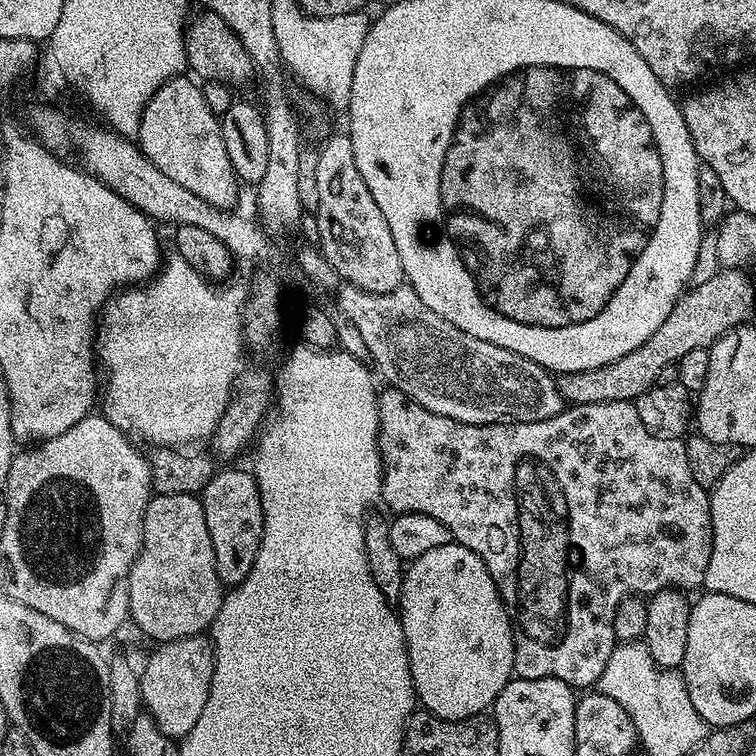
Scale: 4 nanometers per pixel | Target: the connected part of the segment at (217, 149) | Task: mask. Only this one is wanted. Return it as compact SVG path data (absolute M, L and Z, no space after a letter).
M191 75L170 78L150 98L140 119L138 147L166 178L198 194L210 206L225 210L237 207L238 181L230 166L230 154L226 154L226 142L222 142L220 121L207 105L201 85Z

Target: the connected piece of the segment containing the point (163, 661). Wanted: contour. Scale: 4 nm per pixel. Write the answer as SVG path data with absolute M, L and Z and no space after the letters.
M207 635L187 636L177 640L163 641L148 656L144 672L139 673L140 698L147 715L162 730L162 734L183 738L194 730L206 698L210 694L210 682L216 665L216 653Z

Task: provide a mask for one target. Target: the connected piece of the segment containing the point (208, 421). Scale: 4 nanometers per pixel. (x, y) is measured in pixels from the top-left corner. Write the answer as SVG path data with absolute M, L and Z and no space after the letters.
M172 254L172 257L163 261L162 267L151 280L143 286L129 286L113 295L112 299L104 305L99 317L96 335L94 337L94 356L102 369L102 404L104 408L102 415L115 428L120 429L125 434L141 436L144 440L153 440L160 448L179 449L180 444L192 444L195 440L207 441L212 435L212 431L218 426L222 414L226 410L228 401L234 392L234 385L241 375L242 367L240 363L244 360L244 348L246 349L244 338L244 309L246 305L246 288L240 284L225 283L217 286L204 276L200 276L179 254Z

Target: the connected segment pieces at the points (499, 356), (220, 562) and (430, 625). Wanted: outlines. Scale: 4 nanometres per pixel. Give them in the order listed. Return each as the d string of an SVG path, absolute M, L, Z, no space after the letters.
M341 283L334 301L358 328L369 359L384 376L384 382L402 390L434 414L454 418L463 424L498 424L507 420L521 424L554 418L566 407L565 398L556 385L556 376L548 369L514 350L494 346L494 342L486 342L482 338L474 338L474 334L466 334L466 330L458 330L458 326L430 310L411 285L403 284L386 294L374 294L353 284Z
M228 466L225 472L217 471L205 486L202 503L206 514L206 527L214 548L214 562L218 578L224 586L241 584L258 558L258 546L264 529L262 498L251 471Z
M455 542L439 544L434 550L426 550L426 554L422 554L417 560L413 560L407 565L404 573L402 594L398 597L398 615L400 617L400 625L404 631L404 637L406 638L412 685L416 691L419 707L423 711L433 712L438 718L443 720L465 720L471 716L487 713L495 705L498 694L514 676L514 646L516 645L514 620L510 615L509 609L508 612L504 609L504 604L506 604L505 597L501 596L500 591L496 589L496 584L490 578L482 558L478 558L478 554L474 554L466 546Z

